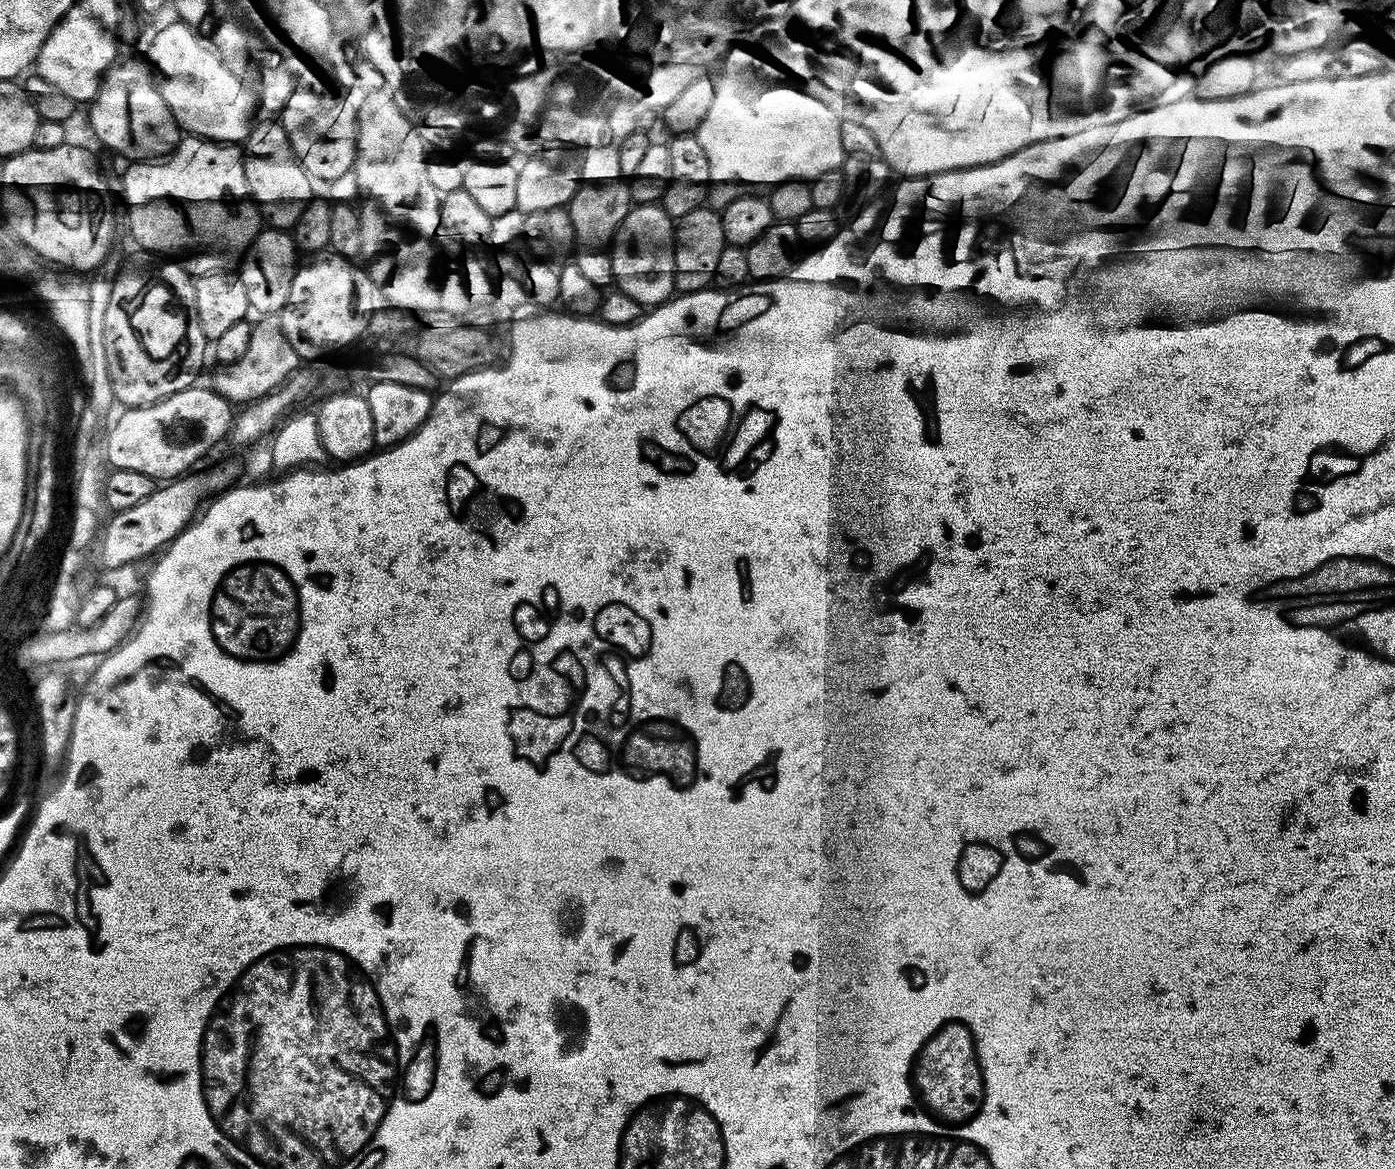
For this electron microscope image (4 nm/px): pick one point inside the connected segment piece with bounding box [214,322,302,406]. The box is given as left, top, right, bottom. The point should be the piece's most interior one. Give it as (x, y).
(271, 358)

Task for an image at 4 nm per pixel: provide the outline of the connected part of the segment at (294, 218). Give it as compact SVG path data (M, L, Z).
M278 122L258 124L249 131L247 141L242 148L246 174L244 186L247 195L249 197L252 195L251 199L261 209L264 207L268 211L267 223L271 227L292 230L299 223L305 205L314 195L309 183L306 182L302 166L292 152L287 130Z

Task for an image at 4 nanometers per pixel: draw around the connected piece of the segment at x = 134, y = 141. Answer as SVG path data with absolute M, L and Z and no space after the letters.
M136 60L119 64L108 69L98 94L90 102L88 124L97 142L120 156L129 156L132 162L144 162L171 153L178 140L178 125L162 98L153 69Z

